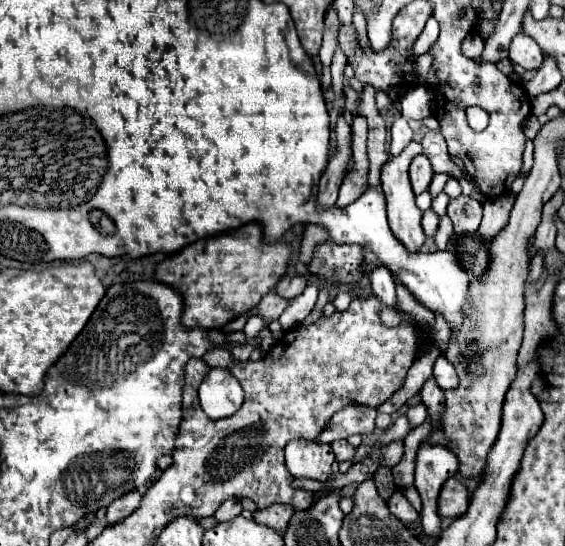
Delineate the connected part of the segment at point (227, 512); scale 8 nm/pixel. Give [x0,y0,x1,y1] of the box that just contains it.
[213,499,243,521]

